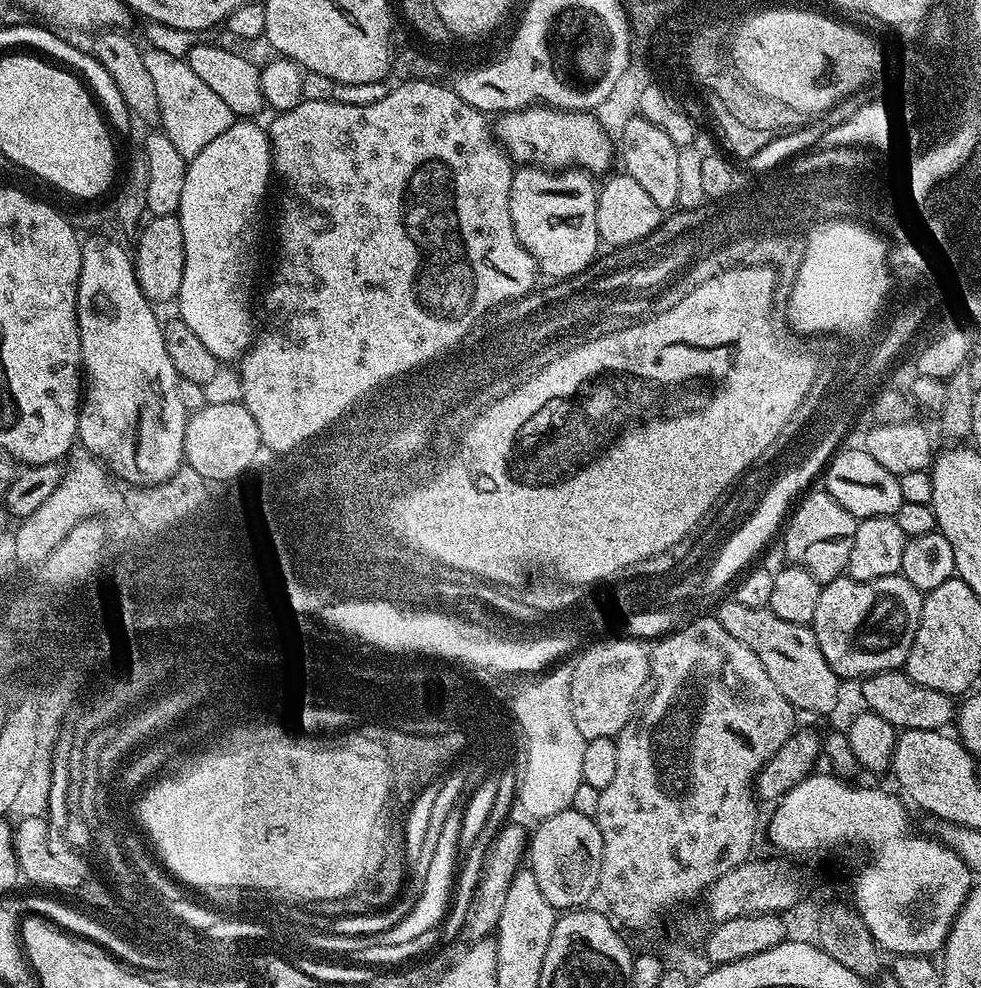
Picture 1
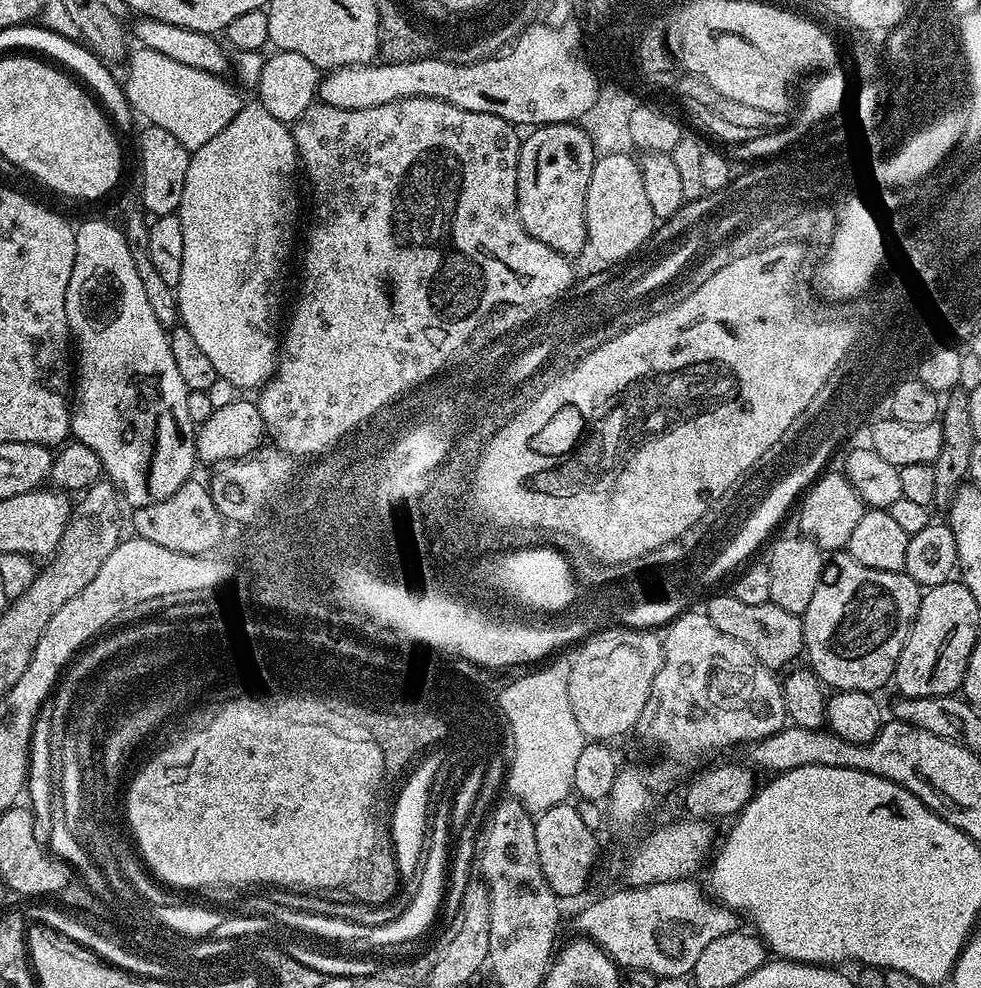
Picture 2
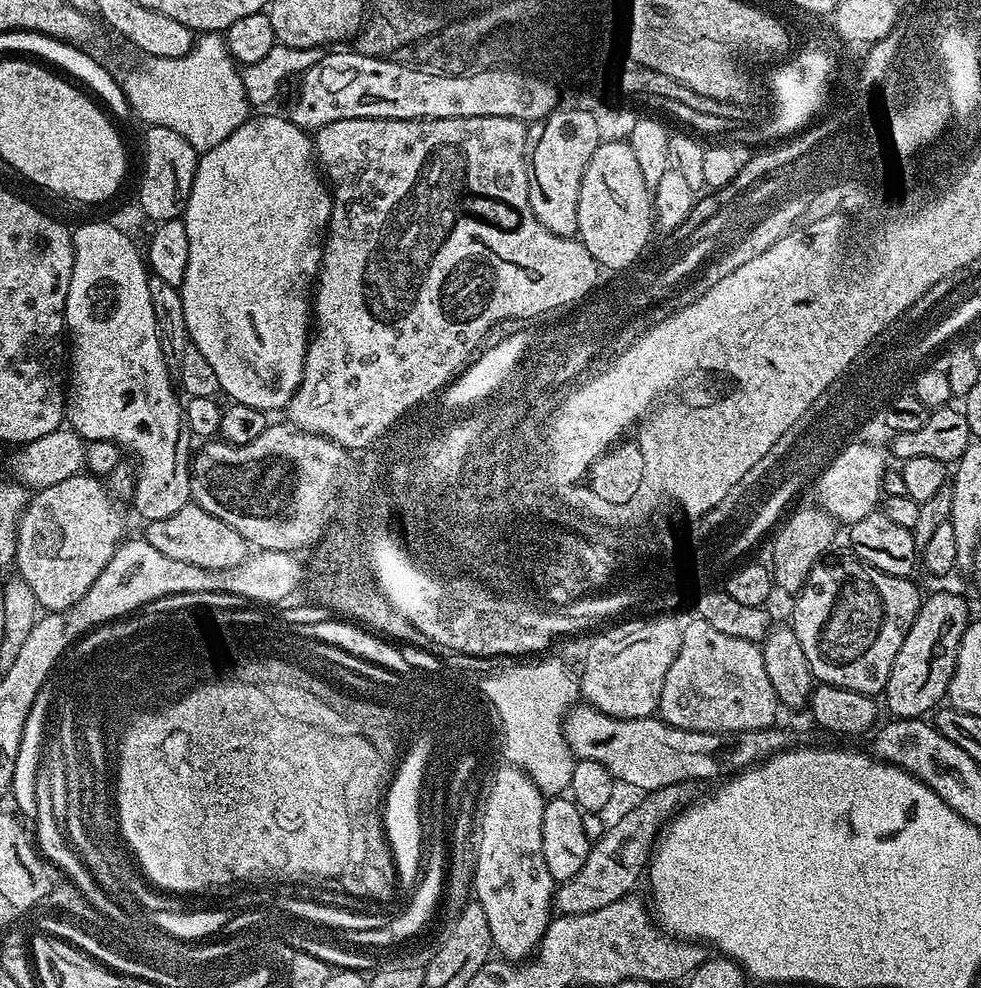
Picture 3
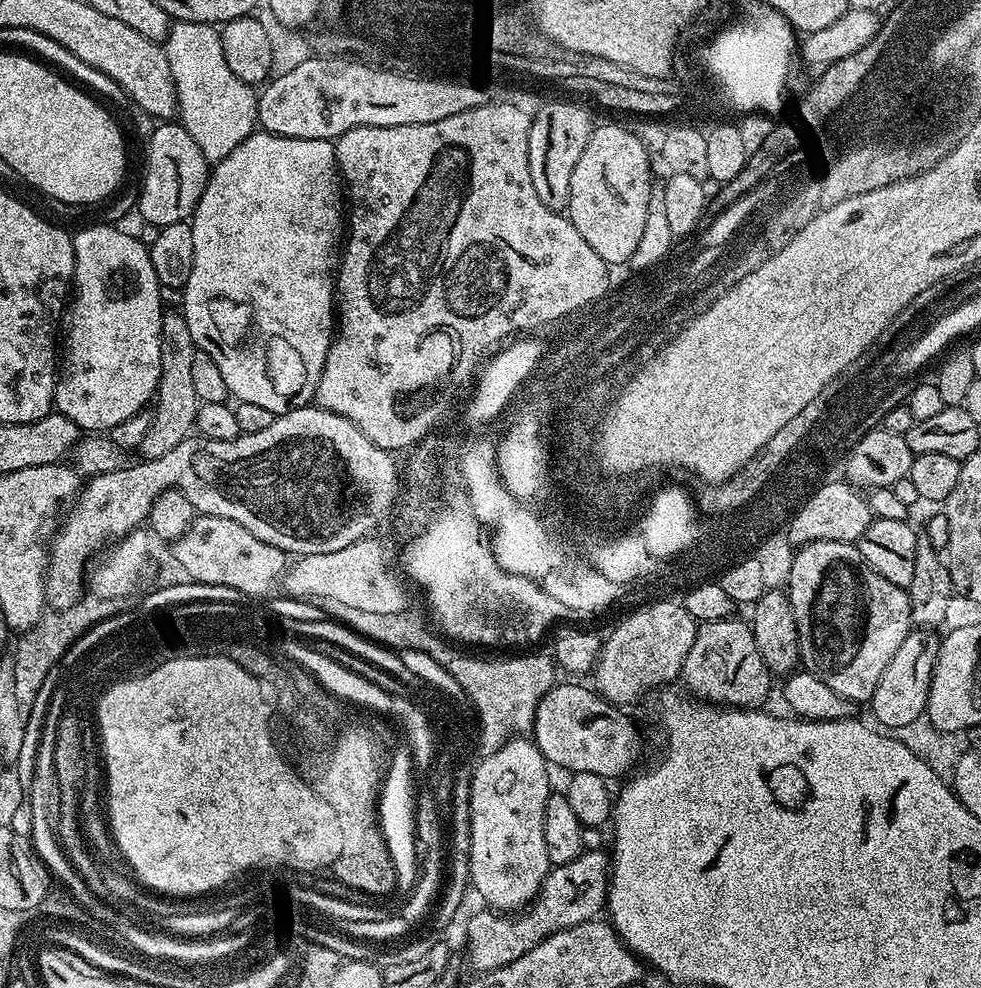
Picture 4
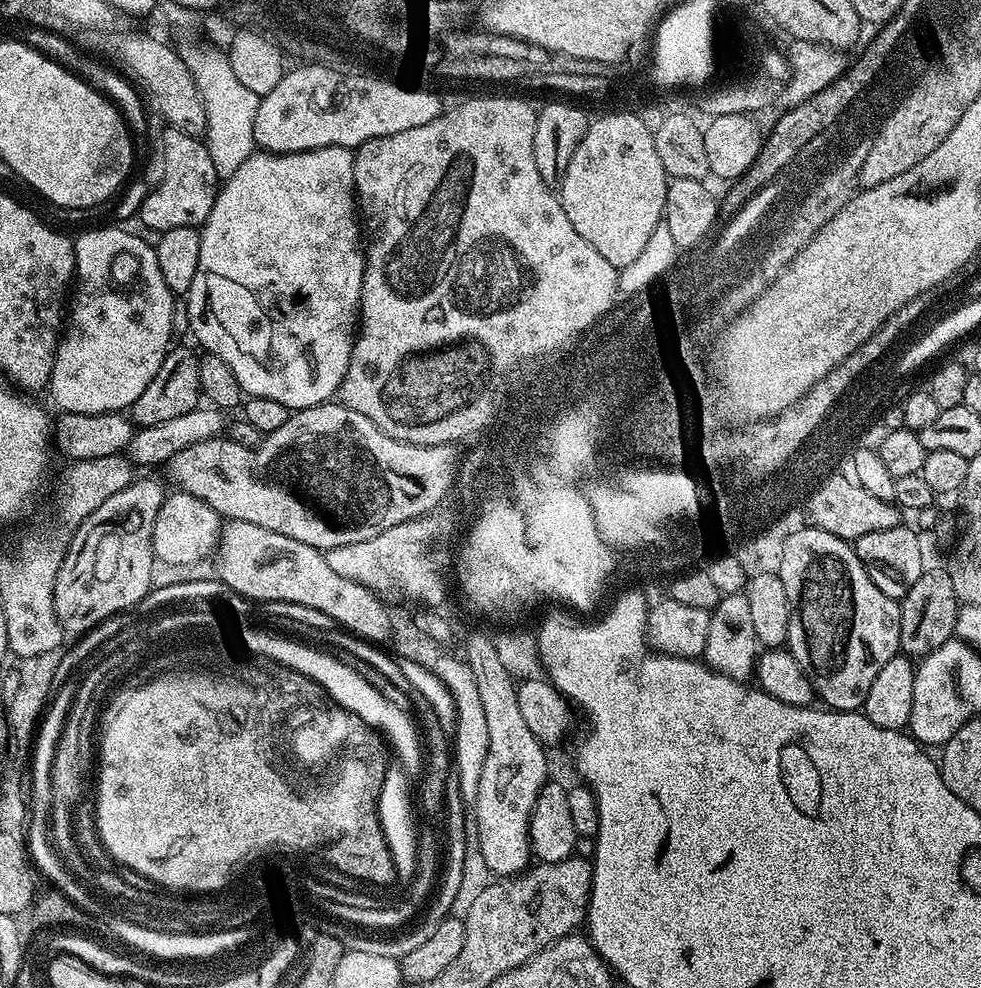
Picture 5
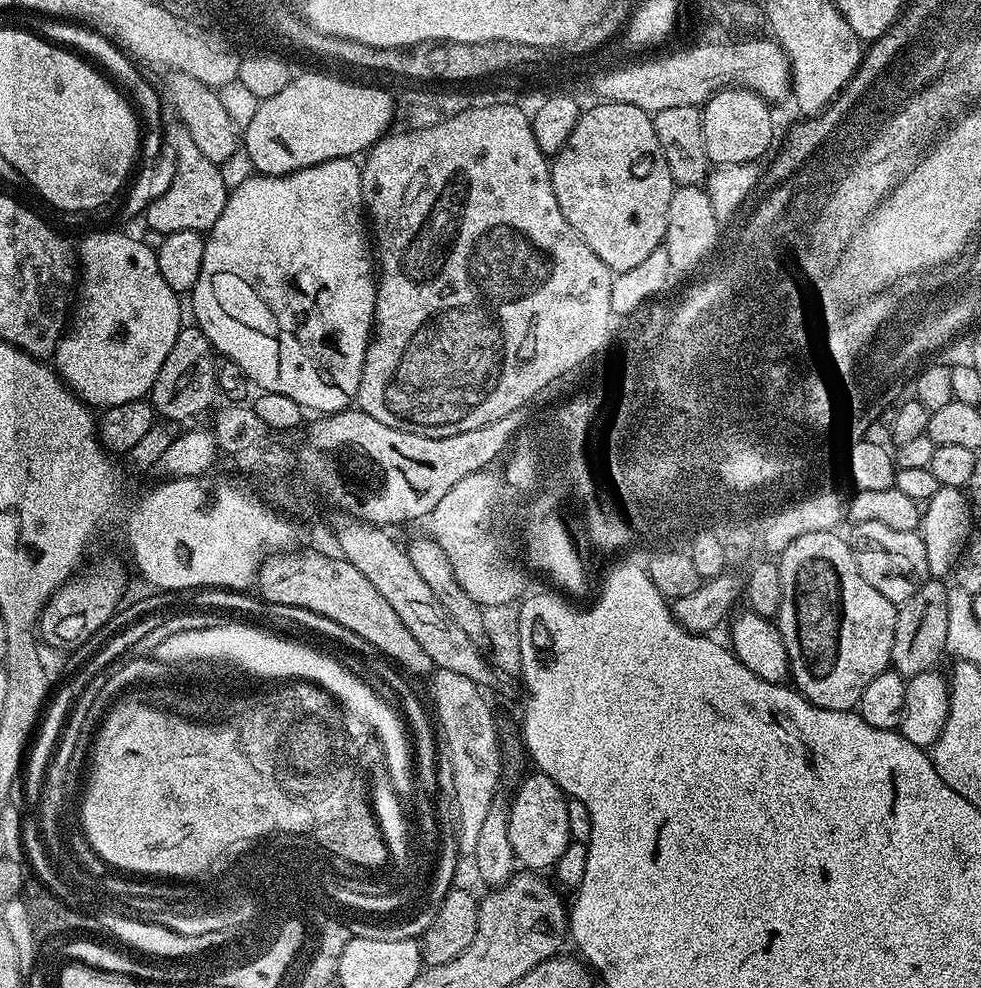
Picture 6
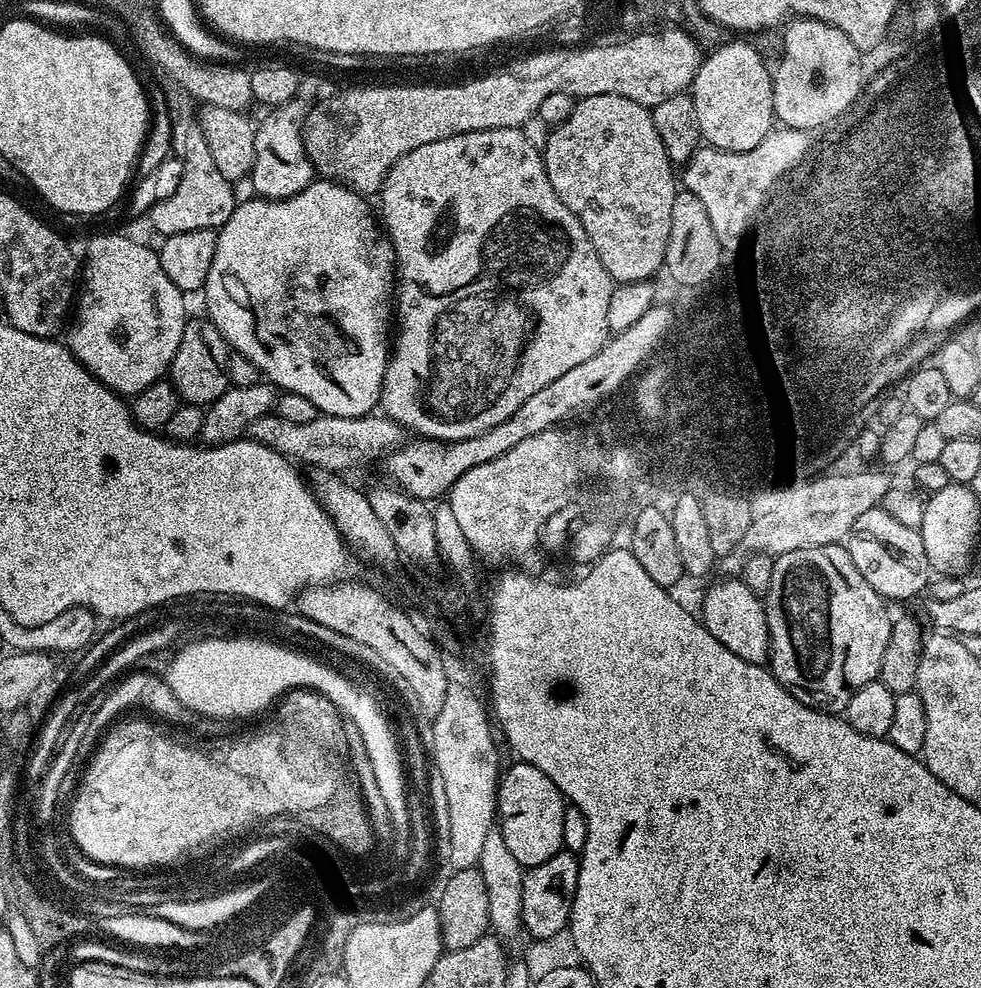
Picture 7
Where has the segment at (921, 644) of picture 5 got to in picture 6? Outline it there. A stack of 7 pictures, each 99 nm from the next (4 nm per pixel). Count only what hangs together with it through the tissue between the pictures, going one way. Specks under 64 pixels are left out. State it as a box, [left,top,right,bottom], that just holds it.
[891,578,948,678]

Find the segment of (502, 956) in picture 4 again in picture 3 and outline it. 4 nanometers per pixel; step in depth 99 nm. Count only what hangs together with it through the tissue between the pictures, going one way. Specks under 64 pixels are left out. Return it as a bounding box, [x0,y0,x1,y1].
[554,784,693,916]

